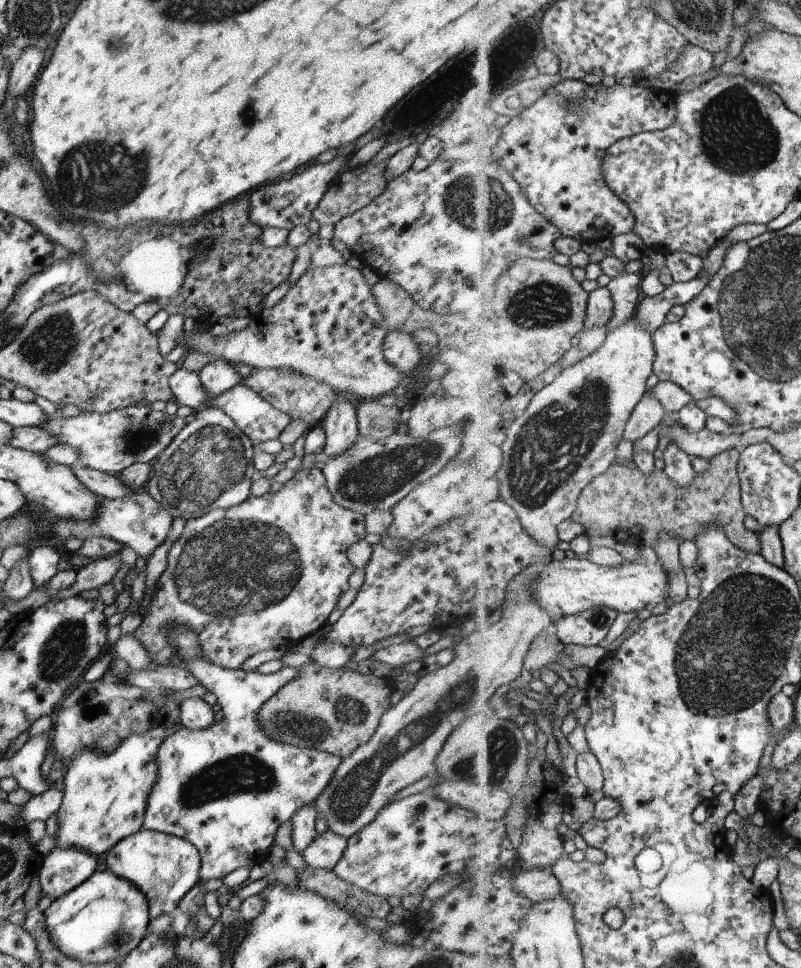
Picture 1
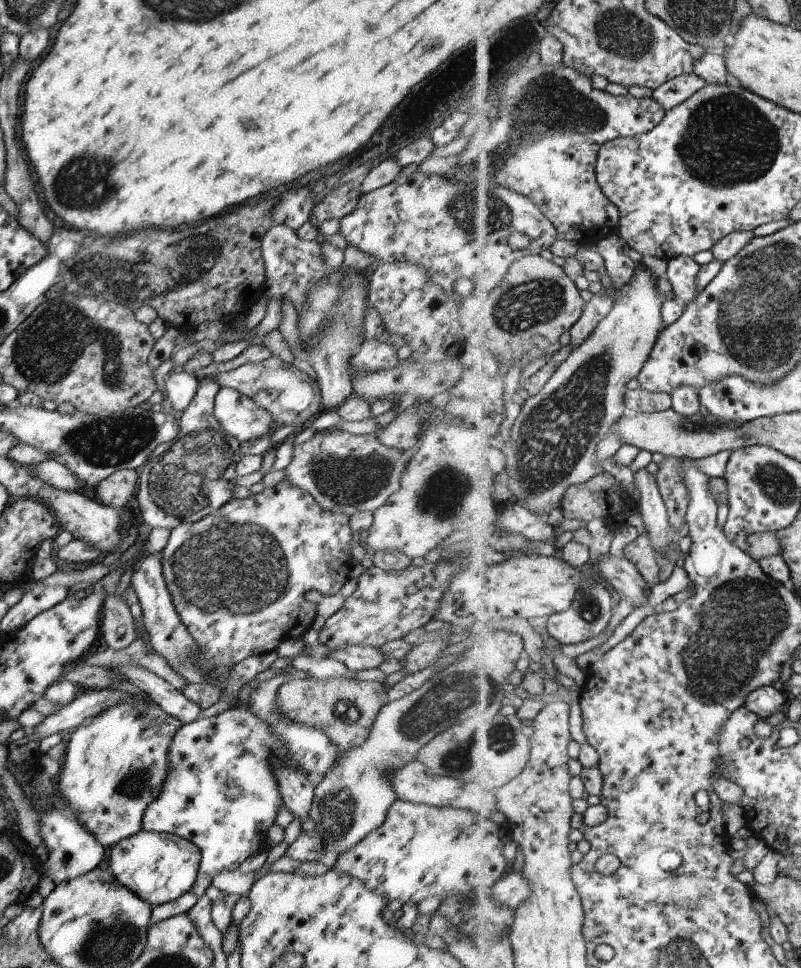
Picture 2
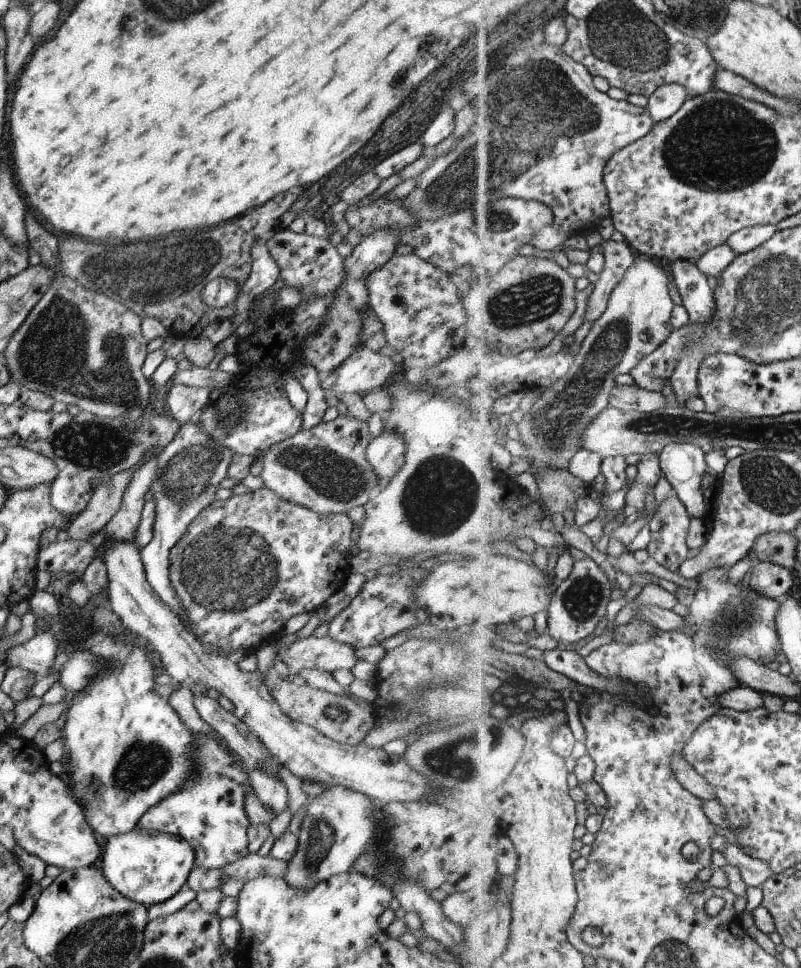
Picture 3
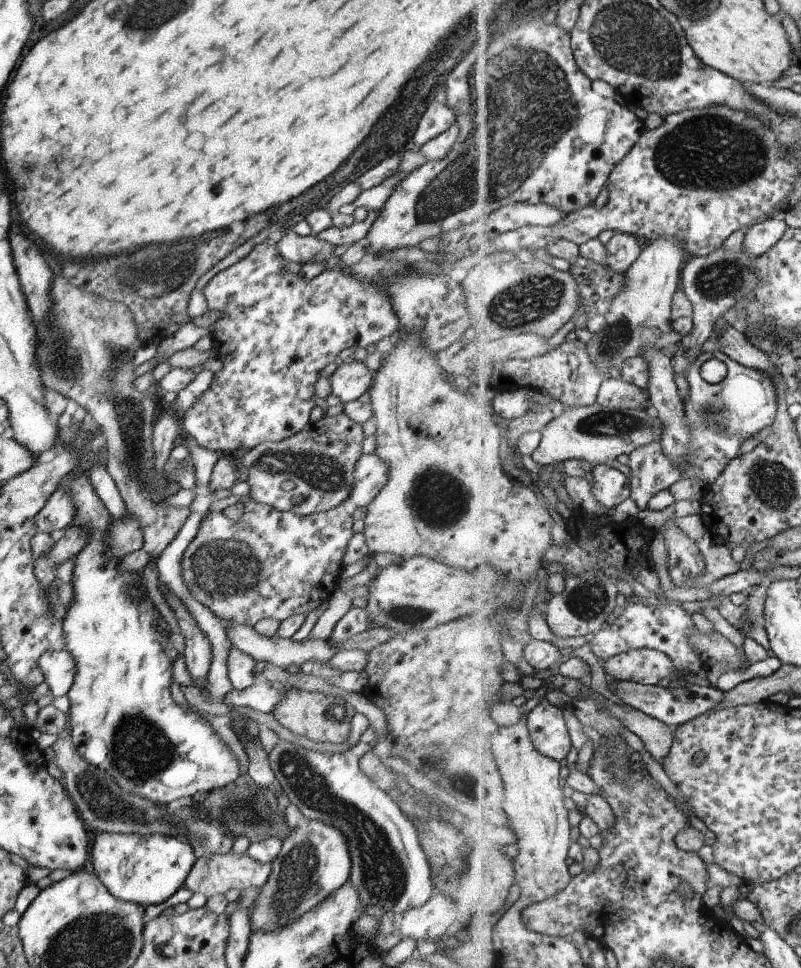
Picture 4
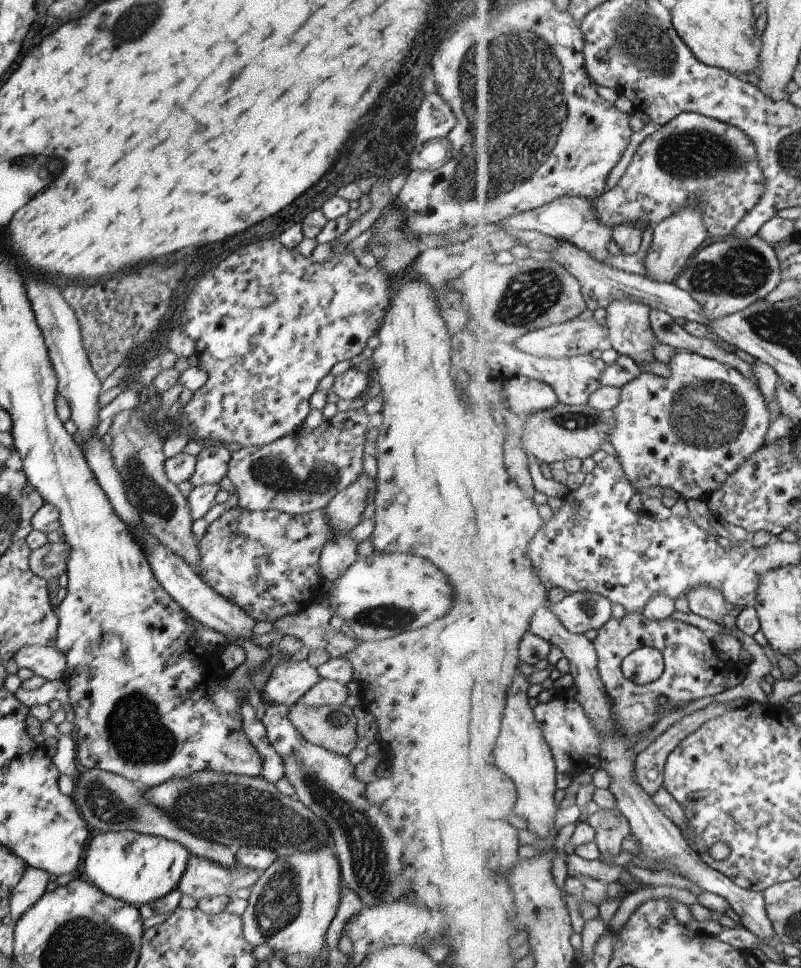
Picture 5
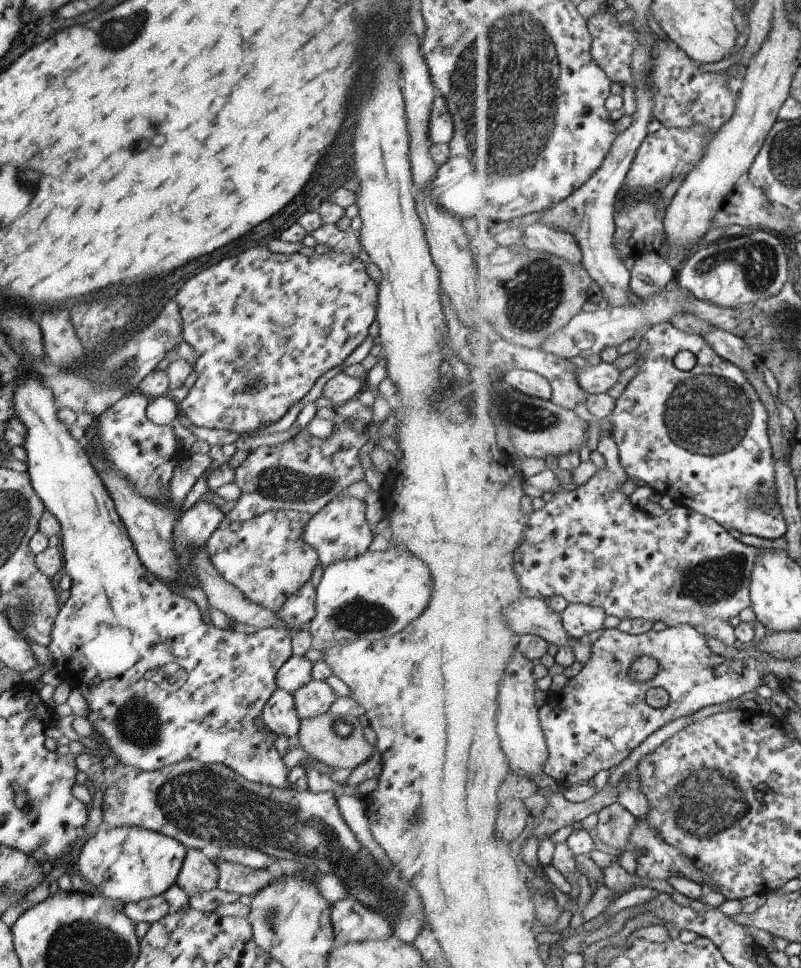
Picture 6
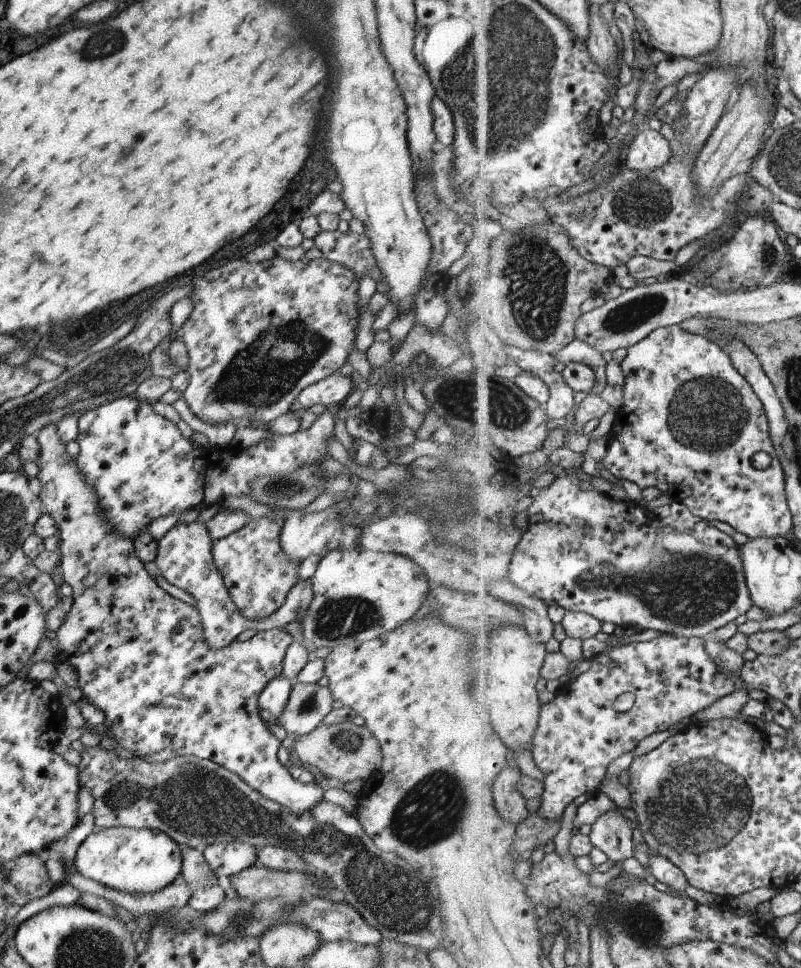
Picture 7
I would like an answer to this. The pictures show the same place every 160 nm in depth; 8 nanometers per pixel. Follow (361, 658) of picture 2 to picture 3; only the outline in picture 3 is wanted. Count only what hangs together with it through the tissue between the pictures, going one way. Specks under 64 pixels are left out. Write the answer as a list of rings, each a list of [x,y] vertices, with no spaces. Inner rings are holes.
[[[312,635],[295,641],[287,650],[276,648],[274,660],[281,660],[288,666],[289,673],[297,673],[299,669],[313,667],[334,671],[349,669],[358,661],[352,646],[331,640],[327,635],[315,638]]]

